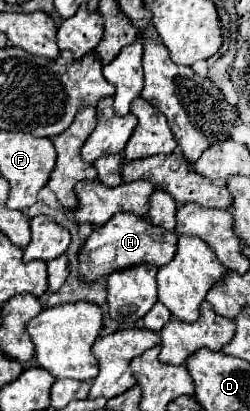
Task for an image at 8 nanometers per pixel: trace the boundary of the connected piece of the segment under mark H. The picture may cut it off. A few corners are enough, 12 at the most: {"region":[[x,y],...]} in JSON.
{"region":[[117,213],[81,249],[81,281],[167,265],[177,235]]}

